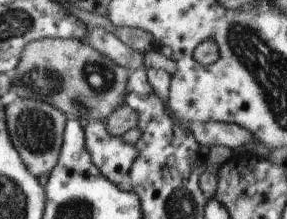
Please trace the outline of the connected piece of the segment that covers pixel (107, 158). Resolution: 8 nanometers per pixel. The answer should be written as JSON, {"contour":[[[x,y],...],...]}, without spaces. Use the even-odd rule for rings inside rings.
{"contour":[[[106,119],[83,122],[85,151],[109,182],[117,184],[127,175],[131,161],[137,157],[133,145],[123,143],[120,137],[111,137],[105,131]]]}

